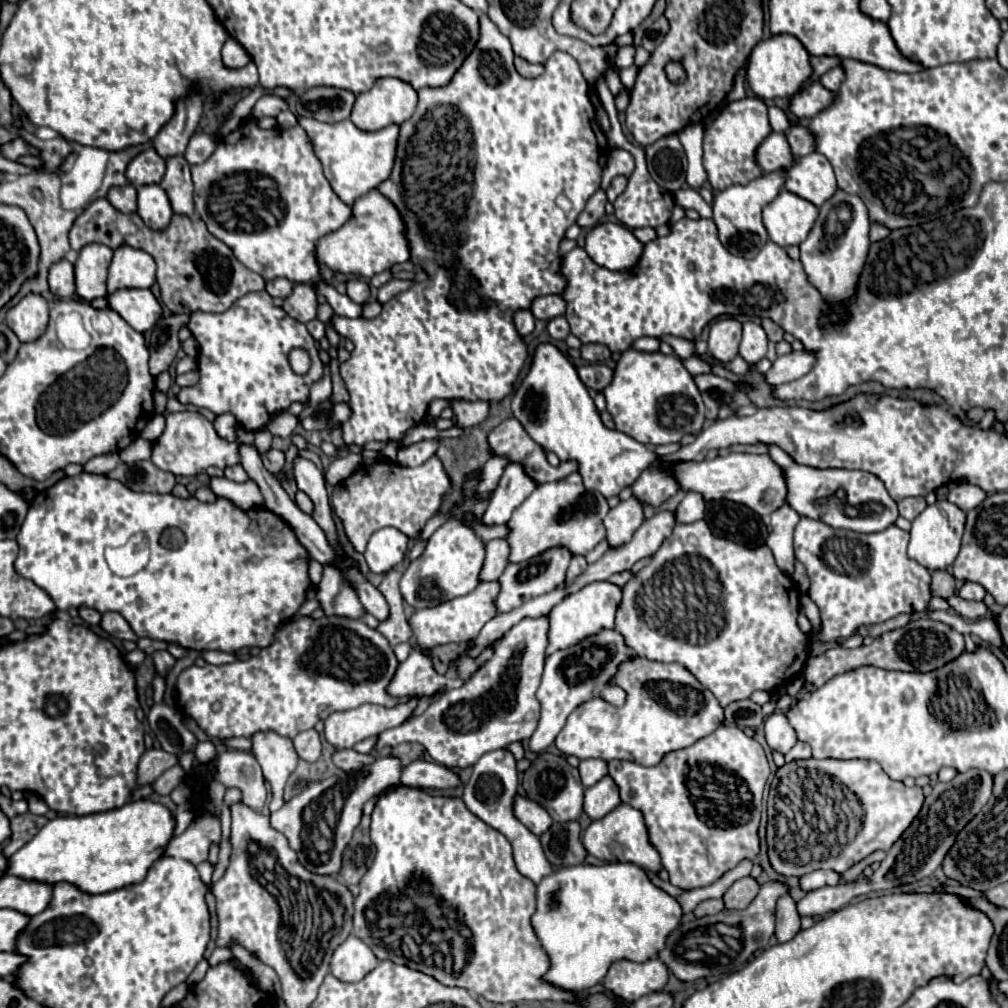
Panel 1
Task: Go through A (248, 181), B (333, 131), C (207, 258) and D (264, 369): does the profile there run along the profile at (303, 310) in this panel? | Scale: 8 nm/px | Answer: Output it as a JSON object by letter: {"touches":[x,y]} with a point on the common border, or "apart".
{"A":{"touches":[309,285]},"B":"apart","C":"apart","D":{"touches":[291,316]}}

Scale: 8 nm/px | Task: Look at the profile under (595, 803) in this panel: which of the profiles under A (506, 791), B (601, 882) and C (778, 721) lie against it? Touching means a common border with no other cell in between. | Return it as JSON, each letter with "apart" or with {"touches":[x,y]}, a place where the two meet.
{"A":"apart","B":"apart","C":"apart"}

